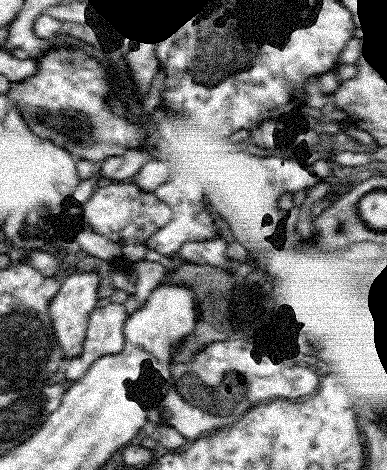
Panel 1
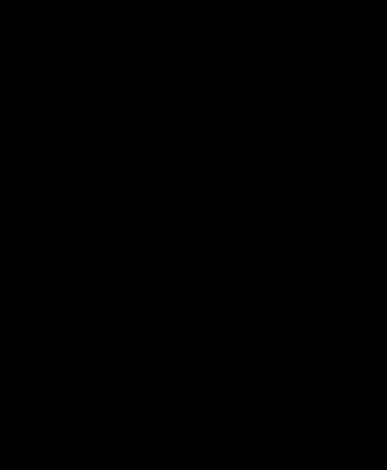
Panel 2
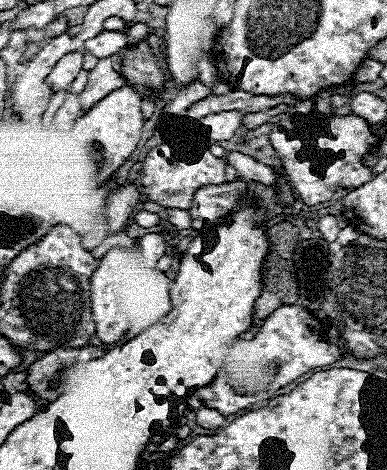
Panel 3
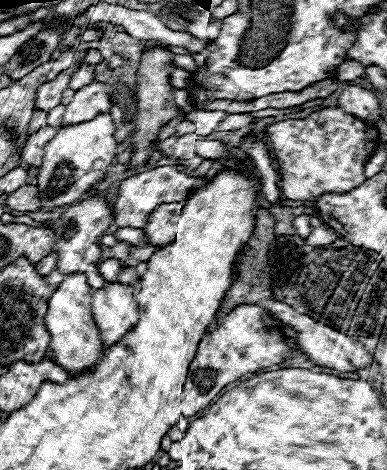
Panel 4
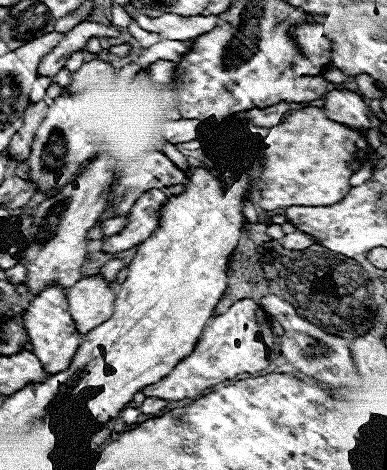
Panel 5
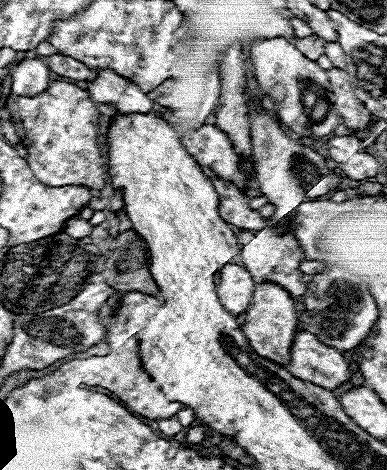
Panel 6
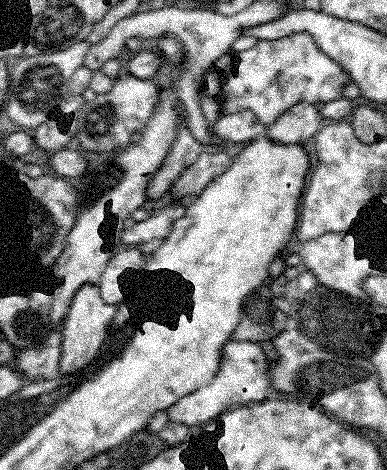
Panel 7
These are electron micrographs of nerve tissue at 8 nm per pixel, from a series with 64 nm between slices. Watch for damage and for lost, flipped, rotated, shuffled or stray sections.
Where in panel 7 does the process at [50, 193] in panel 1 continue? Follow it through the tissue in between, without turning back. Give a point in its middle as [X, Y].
[106, 124]

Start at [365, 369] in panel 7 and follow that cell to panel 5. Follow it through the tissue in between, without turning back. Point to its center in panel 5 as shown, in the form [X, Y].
[312, 351]

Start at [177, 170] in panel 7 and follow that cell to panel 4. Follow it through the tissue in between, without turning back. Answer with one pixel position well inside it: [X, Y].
[156, 109]

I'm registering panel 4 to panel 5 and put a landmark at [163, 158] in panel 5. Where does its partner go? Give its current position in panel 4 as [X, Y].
[174, 172]

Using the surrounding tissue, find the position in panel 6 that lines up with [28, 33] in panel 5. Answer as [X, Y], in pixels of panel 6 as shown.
[360, 12]

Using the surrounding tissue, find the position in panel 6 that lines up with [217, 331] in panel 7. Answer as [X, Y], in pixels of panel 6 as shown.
[166, 289]

